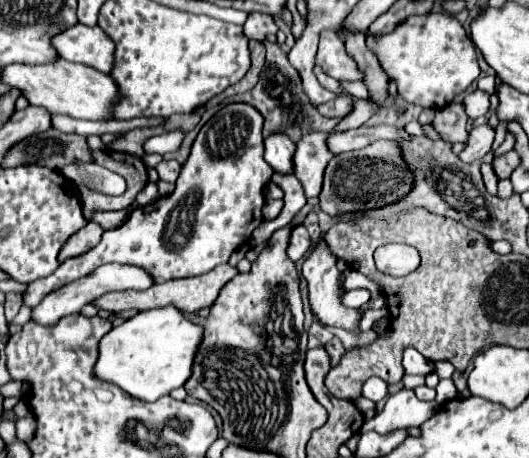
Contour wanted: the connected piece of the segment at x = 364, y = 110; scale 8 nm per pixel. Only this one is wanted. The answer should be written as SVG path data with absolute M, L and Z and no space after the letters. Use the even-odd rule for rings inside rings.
M365 100L365 102L359 102L359 106L337 126L337 130L349 130L349 128L359 128L363 126L377 110L377 104L373 104L371 100Z

